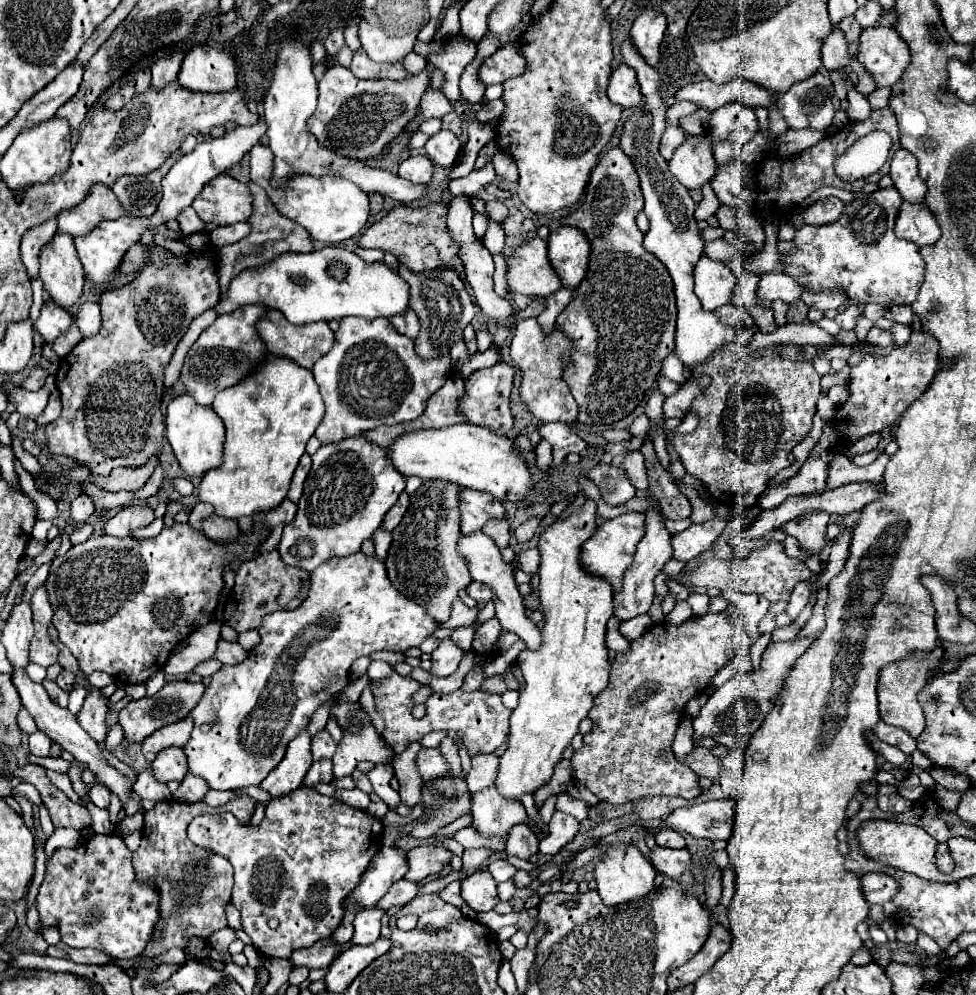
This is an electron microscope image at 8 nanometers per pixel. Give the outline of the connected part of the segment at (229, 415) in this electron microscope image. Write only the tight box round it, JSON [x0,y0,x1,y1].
[198,355,324,519]

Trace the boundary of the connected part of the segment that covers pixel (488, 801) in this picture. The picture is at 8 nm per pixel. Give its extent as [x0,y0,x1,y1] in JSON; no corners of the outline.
[472,787,530,839]

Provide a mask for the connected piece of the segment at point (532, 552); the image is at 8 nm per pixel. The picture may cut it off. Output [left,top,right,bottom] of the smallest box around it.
[518,547,540,573]

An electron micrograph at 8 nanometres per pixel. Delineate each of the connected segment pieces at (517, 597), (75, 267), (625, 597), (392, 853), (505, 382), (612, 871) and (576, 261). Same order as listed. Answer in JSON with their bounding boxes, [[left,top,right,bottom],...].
[[460,533,542,651],[40,235,84,309],[614,497,672,621],[332,847,408,943],[458,363,514,435],[594,845,658,907],[548,227,592,287]]

